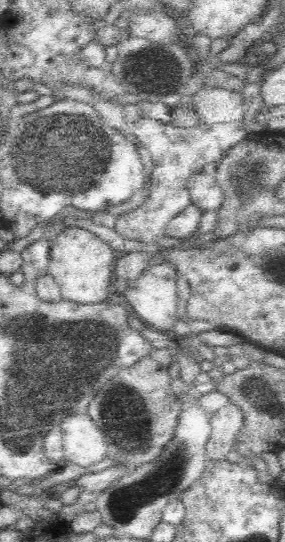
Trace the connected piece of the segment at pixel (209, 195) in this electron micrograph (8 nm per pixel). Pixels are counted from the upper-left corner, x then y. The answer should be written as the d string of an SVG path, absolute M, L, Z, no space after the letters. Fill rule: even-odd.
M203 171L194 173L188 179L186 189L190 193L191 203L196 205L202 213L205 211L217 212L221 208L223 192L213 175Z

